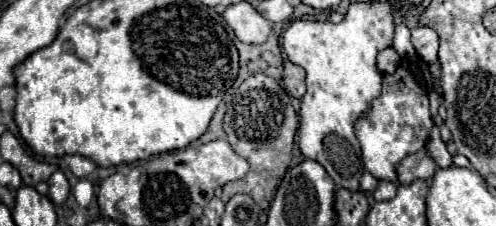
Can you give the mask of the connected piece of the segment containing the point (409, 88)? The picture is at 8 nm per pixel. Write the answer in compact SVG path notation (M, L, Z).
M400 64L394 74L386 74L382 82L382 94L372 102L366 118L356 122L356 138L362 148L362 162L366 170L378 180L396 182L396 164L426 146L430 130L434 128L428 92L418 82L416 74L408 64Z

